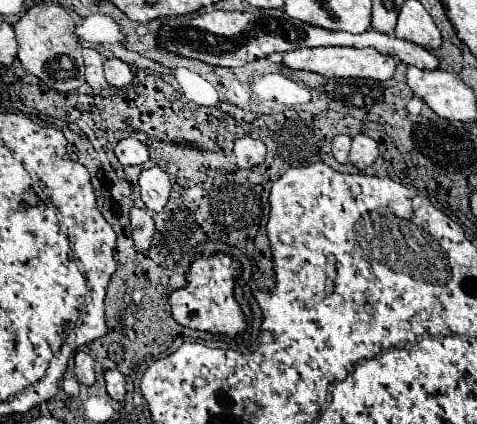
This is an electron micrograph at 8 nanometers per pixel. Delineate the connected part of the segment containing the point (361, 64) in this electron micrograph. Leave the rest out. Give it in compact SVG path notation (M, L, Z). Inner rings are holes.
M326 46L326 48L302 48L286 52L282 60L288 68L318 72L326 78L372 78L372 80L390 80L394 76L400 60L376 52L376 48L348 48L348 46Z

